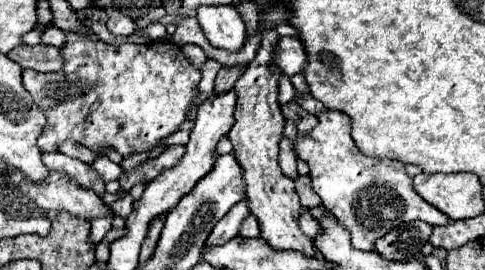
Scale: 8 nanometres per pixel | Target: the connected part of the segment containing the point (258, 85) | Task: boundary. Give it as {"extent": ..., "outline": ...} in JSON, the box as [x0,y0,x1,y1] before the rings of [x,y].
{"extent":[228,28,318,254],"outline":[[[274,28],[262,30],[260,48],[254,56],[254,60],[246,66],[246,72],[236,80],[234,90],[238,92],[236,112],[234,112],[234,126],[228,132],[228,138],[234,146],[234,156],[238,158],[244,180],[248,184],[246,198],[250,202],[252,214],[260,222],[260,236],[272,244],[272,248],[280,250],[300,250],[306,254],[318,254],[314,244],[308,242],[308,238],[298,228],[298,214],[300,214],[300,198],[296,194],[294,180],[288,178],[278,164],[278,144],[284,138],[284,126],[286,120],[282,116],[280,104],[278,104],[278,80],[282,76],[280,68],[272,66],[272,56],[276,50],[276,44],[280,40],[278,32]]]}

